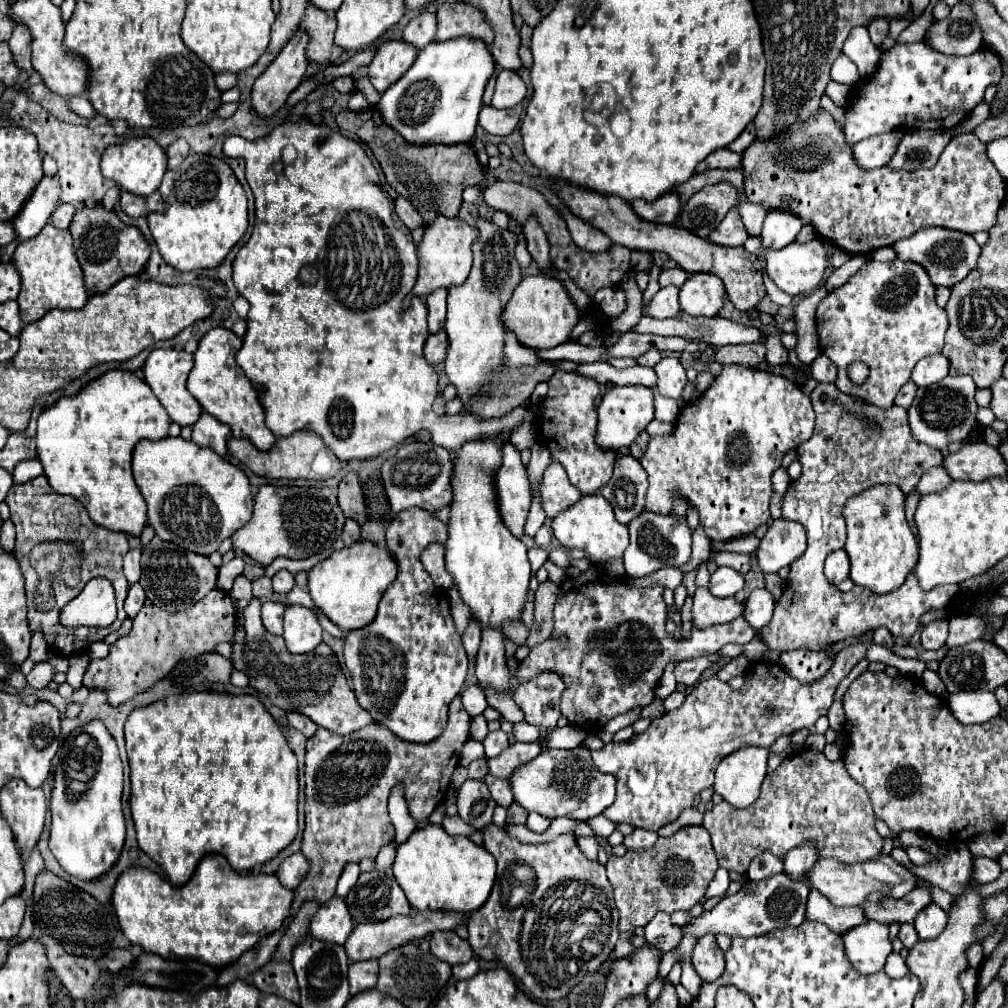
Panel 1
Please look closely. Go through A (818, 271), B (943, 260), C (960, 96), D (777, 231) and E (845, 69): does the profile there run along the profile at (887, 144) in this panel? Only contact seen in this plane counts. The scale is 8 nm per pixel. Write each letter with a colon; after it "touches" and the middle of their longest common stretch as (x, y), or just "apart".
A: apart
B: apart
C: touches (879, 133)
D: apart
E: apart

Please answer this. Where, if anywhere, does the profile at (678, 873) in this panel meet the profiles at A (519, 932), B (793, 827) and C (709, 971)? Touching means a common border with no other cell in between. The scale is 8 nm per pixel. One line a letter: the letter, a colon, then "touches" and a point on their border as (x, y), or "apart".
A: touches (613, 898)
B: touches (711, 844)
C: apart

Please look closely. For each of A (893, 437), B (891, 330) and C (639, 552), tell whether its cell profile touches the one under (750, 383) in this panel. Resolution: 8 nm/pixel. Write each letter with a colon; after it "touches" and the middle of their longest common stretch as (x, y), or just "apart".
A: touches (814, 422)
B: apart
C: touches (658, 513)

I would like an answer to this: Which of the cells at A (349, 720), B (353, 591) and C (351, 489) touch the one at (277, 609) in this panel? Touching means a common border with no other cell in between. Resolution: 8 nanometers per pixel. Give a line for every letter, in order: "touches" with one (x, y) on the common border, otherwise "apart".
A: touches (264, 625)
B: apart
C: apart

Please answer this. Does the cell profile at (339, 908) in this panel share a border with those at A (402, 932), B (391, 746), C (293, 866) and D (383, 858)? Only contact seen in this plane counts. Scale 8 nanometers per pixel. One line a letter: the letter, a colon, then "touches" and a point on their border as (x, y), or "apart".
A: touches (349, 934)
B: touches (327, 900)
C: apart
D: apart

